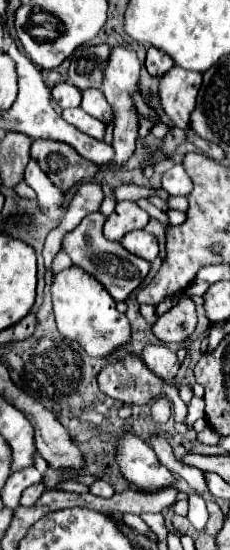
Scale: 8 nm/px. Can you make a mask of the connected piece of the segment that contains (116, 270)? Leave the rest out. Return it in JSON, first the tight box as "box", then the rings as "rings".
{"box":[63,211,151,301],"rings":[[[99,211],[87,215],[79,223],[79,227],[75,227],[75,231],[65,235],[63,249],[67,251],[67,255],[71,257],[71,261],[75,265],[85,269],[95,279],[99,279],[105,285],[105,289],[113,295],[115,301],[125,301],[141,285],[141,281],[147,277],[147,273],[151,269],[151,263],[143,261],[137,255],[131,255],[119,241],[105,239],[103,223],[105,223],[105,217],[99,215]]]}

